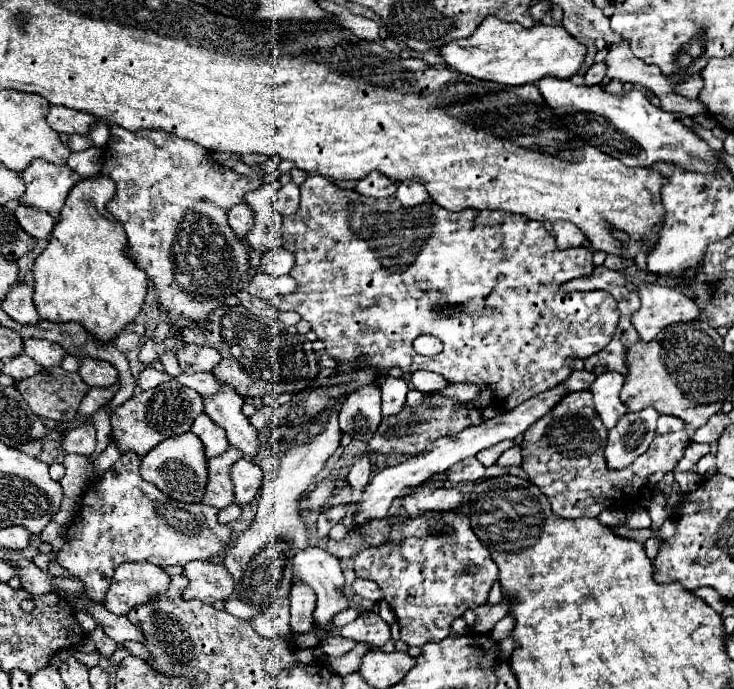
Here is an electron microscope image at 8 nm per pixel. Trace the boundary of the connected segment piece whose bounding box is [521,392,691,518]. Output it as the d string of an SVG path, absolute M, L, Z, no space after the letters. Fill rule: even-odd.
M571 392L553 412L537 420L525 434L521 442L523 464L521 468L527 472L531 482L541 488L541 492L549 498L553 512L565 518L597 518L603 510L613 504L623 506L625 502L635 500L643 490L647 478L655 472L671 472L683 458L685 448L691 444L691 436L687 430L655 436L649 452L637 458L629 468L621 472L613 472L607 468L603 450L607 444L607 428L601 424L597 410L593 406L591 392Z

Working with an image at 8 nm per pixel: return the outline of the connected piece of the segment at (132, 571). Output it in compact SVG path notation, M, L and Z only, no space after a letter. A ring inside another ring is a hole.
M125 562L115 568L113 584L103 606L113 614L127 614L135 606L165 596L171 576L151 562Z

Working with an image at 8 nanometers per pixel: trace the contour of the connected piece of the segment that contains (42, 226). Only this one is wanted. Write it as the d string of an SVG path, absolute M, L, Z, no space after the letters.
M19 204L17 210L15 210L15 218L17 222L21 224L21 228L33 236L33 238L49 238L53 226L55 226L55 218L47 212L41 212L37 208L31 208L31 206L25 206L25 204Z

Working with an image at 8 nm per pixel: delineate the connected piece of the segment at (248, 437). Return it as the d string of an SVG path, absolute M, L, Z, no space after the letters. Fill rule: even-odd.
M221 384L221 390L215 396L203 396L205 414L227 432L229 444L253 458L259 448L257 430L241 412L241 406L243 398L229 384Z

